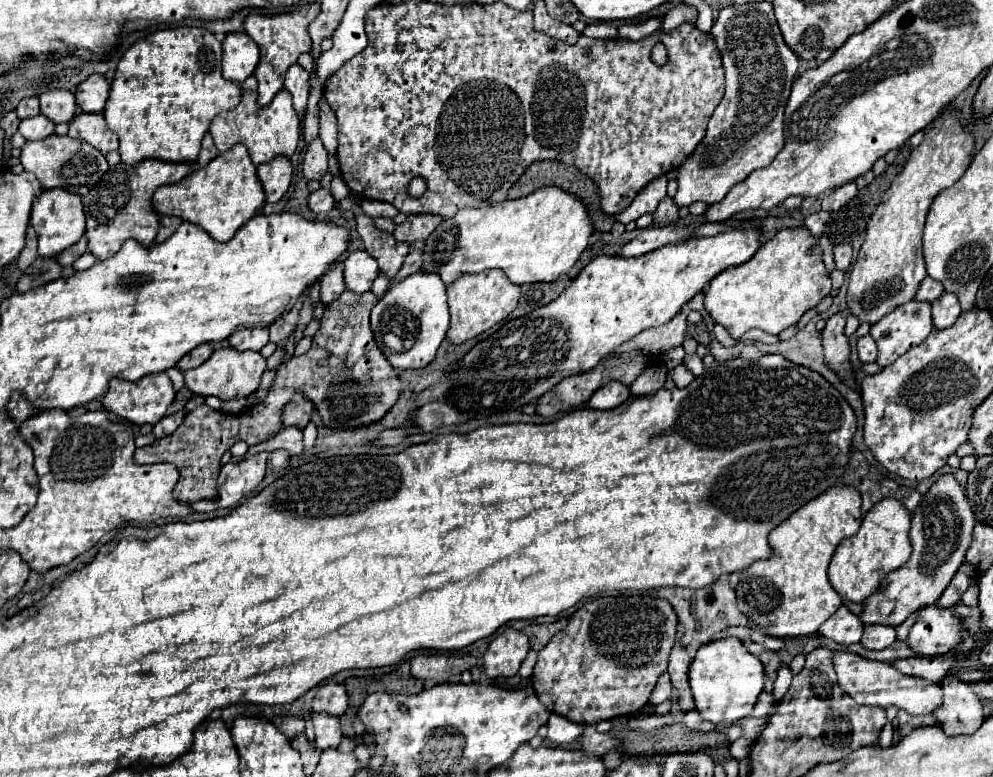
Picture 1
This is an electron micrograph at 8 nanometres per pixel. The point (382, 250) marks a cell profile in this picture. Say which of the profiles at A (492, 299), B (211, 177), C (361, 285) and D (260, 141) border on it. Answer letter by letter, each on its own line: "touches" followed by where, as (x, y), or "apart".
A: apart
B: apart
C: touches (372, 257)
D: apart

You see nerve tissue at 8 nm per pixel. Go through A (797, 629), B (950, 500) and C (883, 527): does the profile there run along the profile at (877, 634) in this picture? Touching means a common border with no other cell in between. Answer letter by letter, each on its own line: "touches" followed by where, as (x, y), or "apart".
A: apart
B: touches (880, 624)
C: apart

